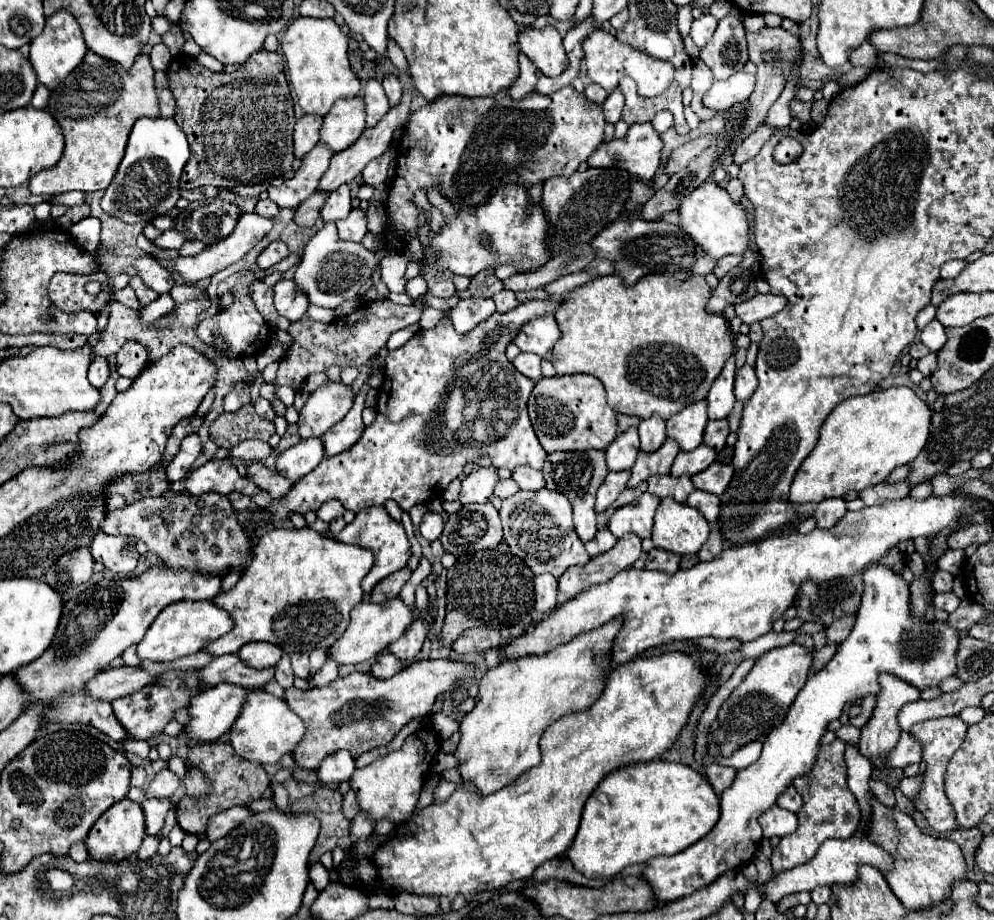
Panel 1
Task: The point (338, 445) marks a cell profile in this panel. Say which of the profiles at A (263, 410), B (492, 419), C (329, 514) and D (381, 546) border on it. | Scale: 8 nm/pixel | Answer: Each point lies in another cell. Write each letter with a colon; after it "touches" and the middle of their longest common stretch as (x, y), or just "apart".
A: apart
B: touches (349, 447)
C: apart
D: apart

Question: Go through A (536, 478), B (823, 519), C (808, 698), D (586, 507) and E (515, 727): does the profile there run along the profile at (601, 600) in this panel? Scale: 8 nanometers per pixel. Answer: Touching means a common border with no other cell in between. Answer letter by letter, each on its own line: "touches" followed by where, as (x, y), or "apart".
A: apart
B: touches (834, 524)
C: touches (871, 565)
D: apart
E: touches (570, 640)

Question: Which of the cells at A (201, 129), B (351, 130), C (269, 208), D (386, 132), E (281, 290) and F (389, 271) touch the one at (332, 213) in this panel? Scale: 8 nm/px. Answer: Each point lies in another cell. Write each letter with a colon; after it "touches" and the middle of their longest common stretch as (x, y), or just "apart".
A: apart
B: apart
C: apart
D: touches (340, 185)
E: apart
F: apart

